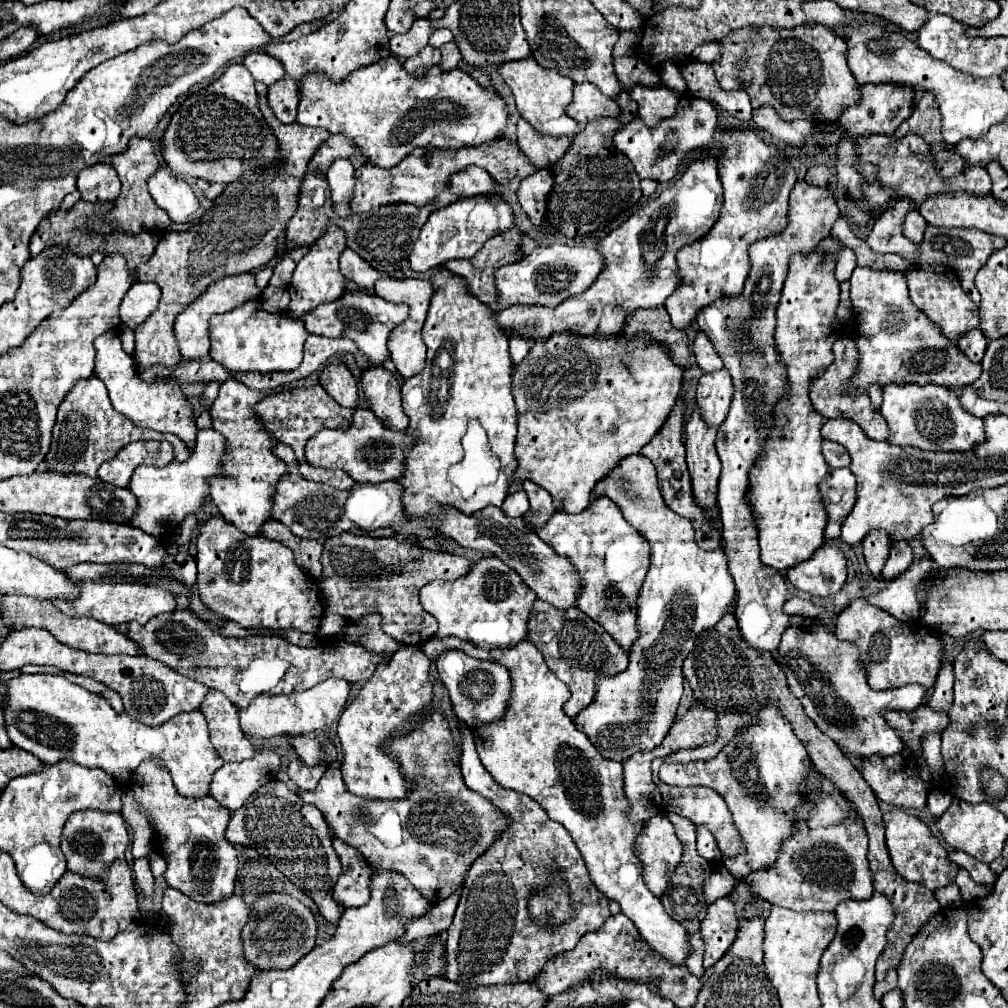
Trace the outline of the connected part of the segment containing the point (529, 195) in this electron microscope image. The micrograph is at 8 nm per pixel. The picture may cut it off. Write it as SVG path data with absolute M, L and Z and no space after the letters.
M538 169L520 181L520 187L516 191L518 201L528 213L530 221L544 231L550 231L550 227L546 227L546 193L550 193L552 183L554 179L550 169Z

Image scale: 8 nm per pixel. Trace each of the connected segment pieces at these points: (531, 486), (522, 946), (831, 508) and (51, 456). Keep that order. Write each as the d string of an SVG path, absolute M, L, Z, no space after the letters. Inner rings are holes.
M524 479L522 489L526 491L526 495L530 499L530 511L534 511L534 523L542 523L542 519L546 519L546 515L550 515L550 511L556 511L552 505L552 497L540 485L532 483L530 479Z
M468 727L462 737L460 769L466 787L498 807L510 823L472 863L466 875L454 921L446 931L446 965L442 977L466 987L524 983L534 979L554 955L574 949L584 933L596 931L610 917L608 899L594 887L594 883L590 883L586 865L570 839L570 833L552 821L534 799L500 787L482 767ZM550 867L562 867L566 881L570 883L576 909L574 919L566 927L542 931L542 927L532 923L526 905L530 891L548 883Z
M832 469L830 477L820 483L822 499L828 509L828 525L824 531L826 539L838 539L840 527L846 515L856 503L856 479L854 473L846 469Z
M92 375L90 379L78 383L62 401L58 409L58 421L54 425L52 445L44 461L48 471L84 473L88 477L98 477L102 463L112 461L128 443L144 441L146 437L148 435L144 429L136 427L126 415L118 413L112 407L104 383L96 375Z

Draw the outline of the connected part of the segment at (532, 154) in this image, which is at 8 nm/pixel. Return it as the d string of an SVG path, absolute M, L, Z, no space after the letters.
M524 119L518 121L518 147L526 155L526 159L534 167L552 167L556 161L562 159L566 149L570 147L572 139L562 139L562 137L548 137L548 135L538 135L530 123Z

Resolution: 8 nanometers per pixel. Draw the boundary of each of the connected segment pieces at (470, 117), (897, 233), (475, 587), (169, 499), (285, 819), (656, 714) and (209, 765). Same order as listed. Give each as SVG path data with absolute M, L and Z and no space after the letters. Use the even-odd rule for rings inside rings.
M386 57L386 59L378 59L376 63L370 63L366 67L360 67L356 71L352 71L348 77L344 77L342 81L334 81L330 79L328 75L322 75L322 71L310 71L302 77L302 81L298 81L298 87L300 87L300 107L298 107L298 115L300 119L296 119L298 123L302 125L312 125L312 127L322 127L330 133L344 133L348 139L352 139L358 147L360 147L360 153L364 157L368 157L368 161L372 161L374 165L378 167L394 167L398 163L398 159L406 157L414 147L440 147L440 149L458 149L458 147L476 147L476 145L482 145L482 143L490 143L494 139L500 139L506 125L508 125L508 107L506 107L506 101L504 97L494 91L492 87L482 87L476 79L472 79L470 73L466 71L460 71L460 69L454 69L454 71L448 71L446 75L442 75L442 71L438 71L438 67L432 67L422 79L416 79L412 75L408 75L402 67L402 63L396 59L396 57Z
M902 201L902 203L896 203L894 209L884 211L874 221L874 225L866 237L866 243L876 255L898 253L906 259L914 259L916 245L902 235L902 221L904 221L906 213L912 209L914 207L910 207L910 203Z
M496 557L474 563L474 569L462 579L430 581L420 591L422 607L438 621L434 637L458 637L480 649L514 647L524 641L528 637L528 619L536 599L536 593L520 579L520 575Z
M198 429L196 435L196 449L192 451L190 459L184 463L172 463L170 467L150 467L142 465L138 471L134 471L130 479L130 491L138 497L138 513L130 519L130 525L144 529L146 533L156 537L156 527L174 529L178 527L186 515L196 513L210 495L210 483L208 477L222 473L222 461L226 457L226 439L214 429Z
M270 781L264 787L260 787L258 791L254 791L246 799L246 803L232 813L228 829L226 829L226 839L230 843L240 843L240 845L254 843L250 847L256 847L270 861L276 861L276 863L298 863L296 885L318 905L320 913L328 921L338 921L340 919L342 907L338 907L338 903L334 903L334 899L332 899L332 887L334 887L334 883L336 883L336 879L340 875L340 859L338 859L338 855L332 849L332 837L328 833L328 825L324 821L324 815L314 805L304 803L300 799L298 791L292 789L288 783L284 783L284 781ZM256 833L260 835L258 843L254 843L254 835Z
M630 455L618 463L616 471L608 473L602 481L594 487L596 495L610 497L624 513L626 521L634 525L650 543L650 569L646 573L646 579L642 583L640 595L638 595L638 633L640 637L630 647L630 665L626 671L622 671L618 677L600 677L598 679L598 693L594 697L594 703L586 707L586 711L580 711L574 719L574 725L588 735L592 745L600 751L602 757L614 759L614 761L626 761L638 751L650 751L662 743L668 729L674 723L674 715L682 697L682 663L692 653L694 643L698 635L704 629L714 627L728 607L732 605L736 591L734 581L730 579L724 551L704 551L696 545L694 527L692 521L686 517L680 517L672 509L666 507L660 491L658 491L658 479L654 465L644 455Z
M52 673L10 679L6 699L6 729L16 747L34 753L48 765L68 759L82 767L98 767L120 787L132 785L134 773L144 759L156 759L170 771L180 795L202 799L208 795L214 771L224 763L210 741L208 725L200 711L176 715L158 727L146 727L130 719L126 711L116 713L102 695L90 693L66 677Z

